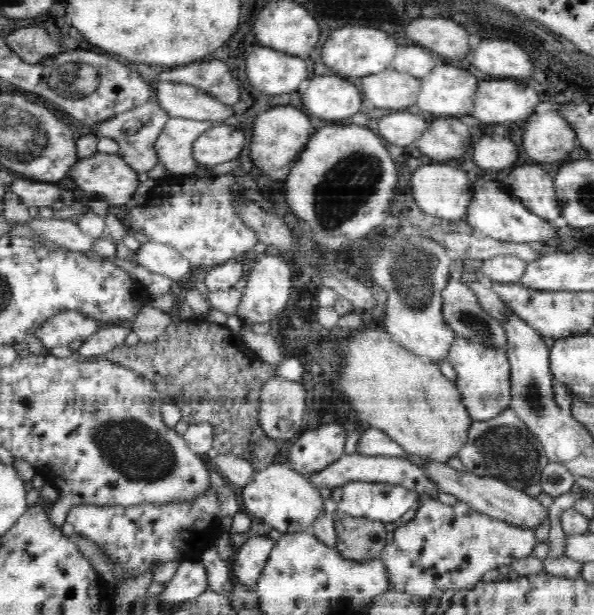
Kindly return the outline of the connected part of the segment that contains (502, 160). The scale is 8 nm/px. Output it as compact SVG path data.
M481 136L473 150L473 160L481 172L496 173L519 163L519 148L507 136Z

